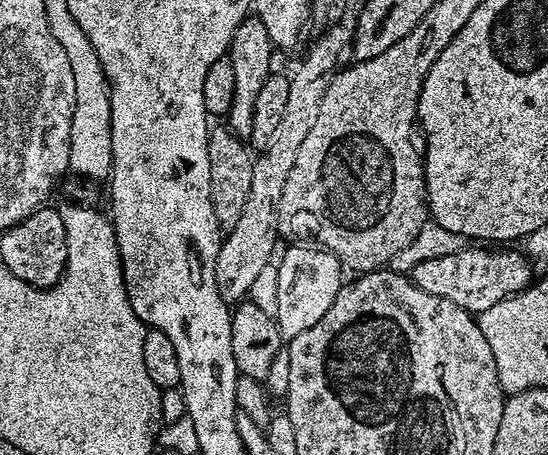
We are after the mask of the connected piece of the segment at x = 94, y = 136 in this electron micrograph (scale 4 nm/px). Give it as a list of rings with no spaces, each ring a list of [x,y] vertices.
[[[64,36],[64,40],[58,40],[58,44],[66,52],[75,82],[74,117],[71,118],[70,126],[69,169],[86,178],[107,179],[111,175],[113,160],[112,103],[109,100],[108,81],[88,38],[68,40],[68,36]]]

